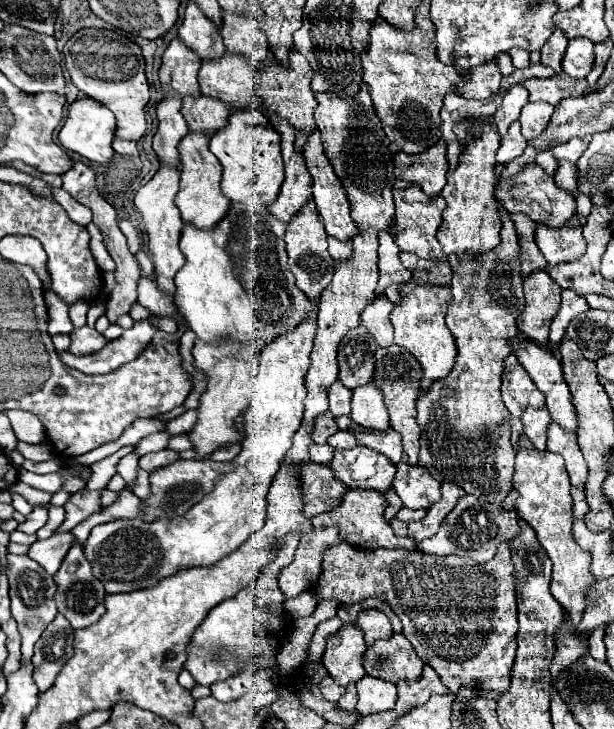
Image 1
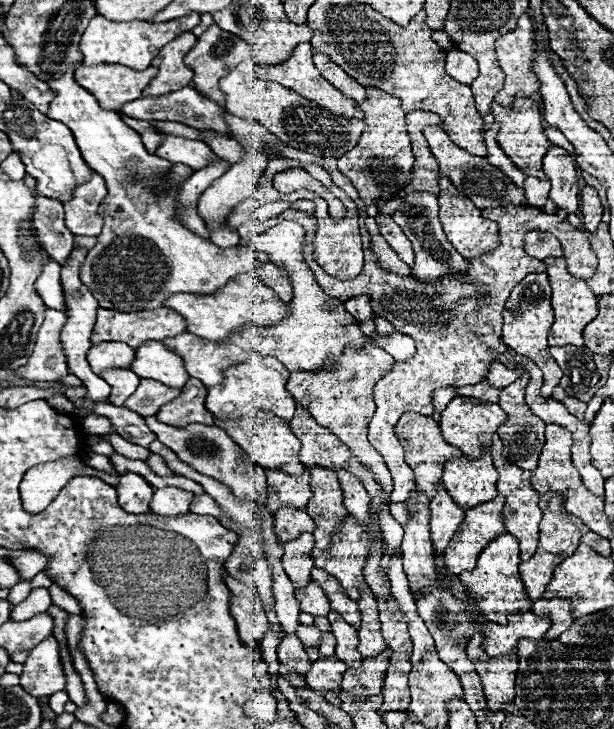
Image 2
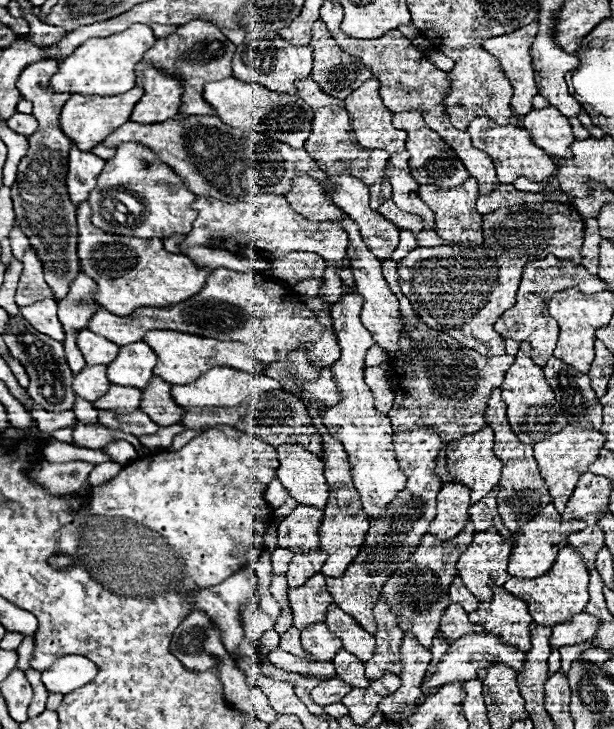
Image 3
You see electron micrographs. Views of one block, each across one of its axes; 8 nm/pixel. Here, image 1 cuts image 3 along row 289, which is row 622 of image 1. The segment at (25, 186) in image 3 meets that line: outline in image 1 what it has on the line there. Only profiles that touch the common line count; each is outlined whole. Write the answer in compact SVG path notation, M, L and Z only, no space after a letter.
M56 614L56 618L48 624L34 646L32 676L40 692L46 692L54 684L60 668L72 658L72 642L74 628L70 626L70 622L64 620L62 614Z

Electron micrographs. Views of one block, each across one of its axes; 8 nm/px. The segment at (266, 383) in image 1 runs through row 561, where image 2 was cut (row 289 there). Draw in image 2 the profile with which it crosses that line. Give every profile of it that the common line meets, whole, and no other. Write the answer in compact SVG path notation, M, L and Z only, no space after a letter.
M74 64L62 76L48 80L50 90L56 92L56 96L48 108L48 118L64 122L72 130L74 140L78 142L78 148L82 150L84 162L106 180L108 194L102 202L102 218L104 218L102 234L96 236L96 246L92 250L88 250L88 256L80 266L80 280L94 294L94 298L100 302L100 306L108 308L108 310L122 310L122 312L124 310L128 310L128 312L130 310L152 310L152 308L160 308L164 304L164 300L170 298L172 294L178 294L178 292L214 294L234 276L262 268L268 262L268 256L254 250L252 246L218 248L212 242L202 240L194 232L184 228L176 216L178 188L172 190L166 198L154 198L154 194L150 194L146 188L142 188L130 180L130 176L134 172L162 174L162 172L170 170L172 164L168 160L162 160L162 158L146 152L140 136L122 122L118 112L102 110L98 106L98 100L88 90L84 90L82 86L78 86L74 82L76 66L80 66L80 64Z

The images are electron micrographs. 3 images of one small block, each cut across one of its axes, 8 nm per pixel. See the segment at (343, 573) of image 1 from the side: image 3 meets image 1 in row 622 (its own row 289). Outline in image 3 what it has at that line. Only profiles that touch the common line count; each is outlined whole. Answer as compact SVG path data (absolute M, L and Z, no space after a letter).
M542 202L542 204L518 204L510 208L500 208L492 214L486 214L482 220L496 220L496 224L512 224L510 232L496 230L494 236L486 236L482 244L460 242L454 246L436 246L436 248L416 248L412 266L398 266L400 270L400 288L404 296L410 300L416 314L432 328L450 334L464 346L478 350L484 356L504 354L504 338L494 330L494 322L516 302L518 282L522 274L522 266L530 260L544 258L546 254L554 254L558 258L572 260L574 264L582 262L580 248L584 240L584 218L572 208L562 206L558 202Z

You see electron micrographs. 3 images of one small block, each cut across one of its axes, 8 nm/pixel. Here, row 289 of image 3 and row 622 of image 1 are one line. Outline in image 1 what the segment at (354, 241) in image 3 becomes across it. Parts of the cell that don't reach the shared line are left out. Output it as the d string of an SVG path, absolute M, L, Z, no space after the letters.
M362 610L358 614L358 628L364 632L364 640L368 646L372 646L376 640L386 640L392 636L390 620L380 610Z

